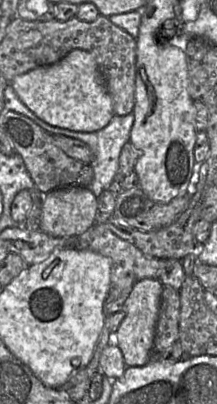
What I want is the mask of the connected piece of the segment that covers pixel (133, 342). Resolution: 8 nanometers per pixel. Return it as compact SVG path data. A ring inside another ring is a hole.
M142 279L134 284L124 302L125 317L117 329L115 339L127 367L144 366L152 359L162 290L163 284L159 279Z

